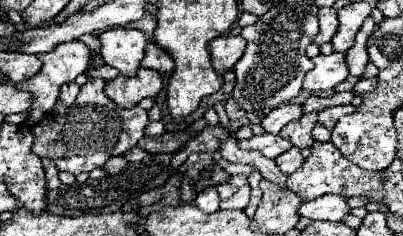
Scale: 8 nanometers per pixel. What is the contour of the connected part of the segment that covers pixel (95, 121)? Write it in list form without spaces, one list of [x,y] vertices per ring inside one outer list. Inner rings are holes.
[[[89,77],[87,83],[81,87],[77,101],[69,111],[57,115],[49,113],[45,115],[35,127],[33,127],[33,153],[39,157],[49,157],[55,161],[59,171],[69,171],[73,175],[77,173],[89,173],[95,167],[101,167],[107,159],[113,155],[123,155],[131,147],[137,145],[137,141],[145,135],[143,129],[149,123],[147,111],[139,105],[131,109],[117,107],[105,93],[103,93],[105,81]]]

